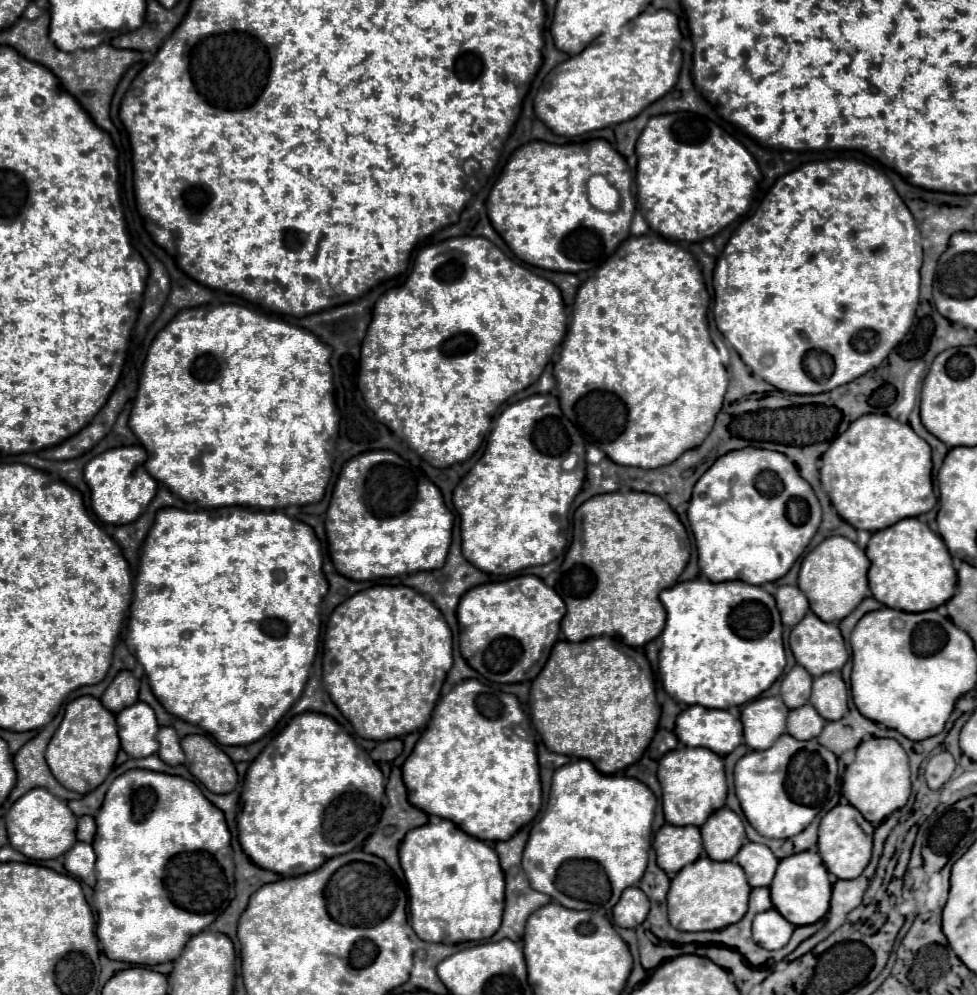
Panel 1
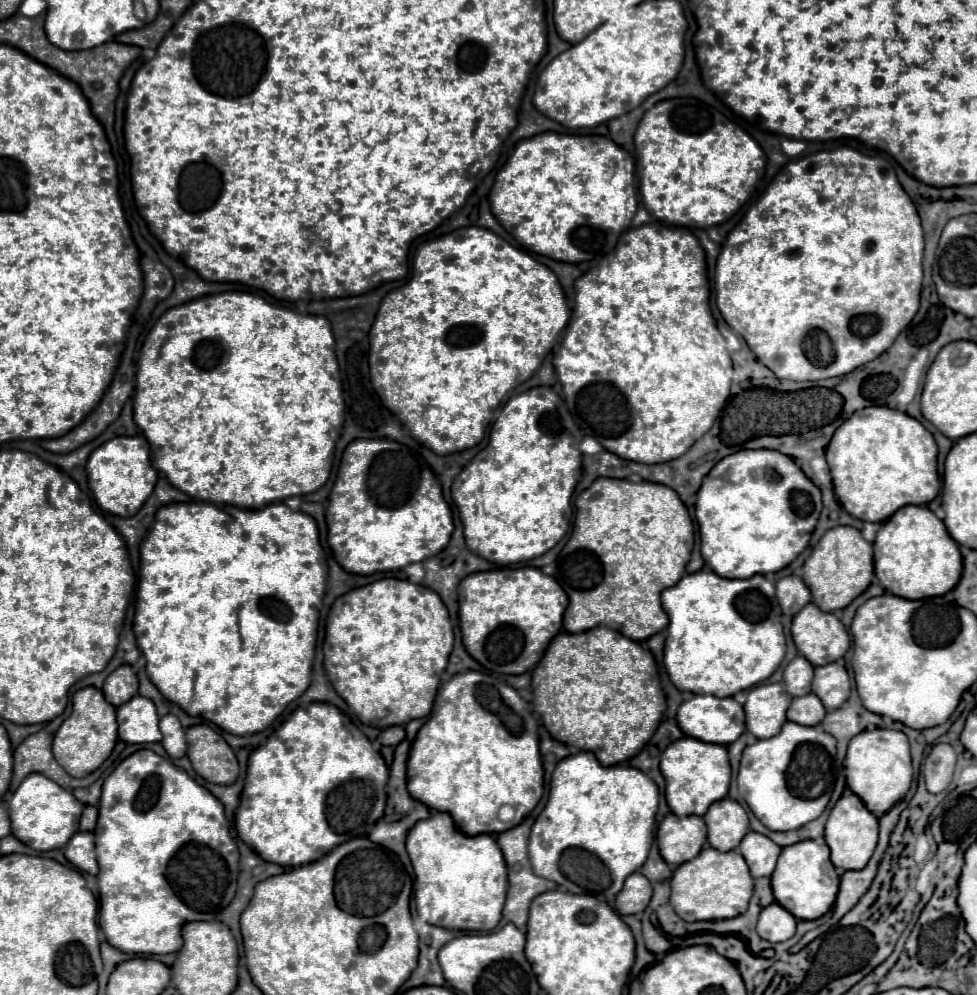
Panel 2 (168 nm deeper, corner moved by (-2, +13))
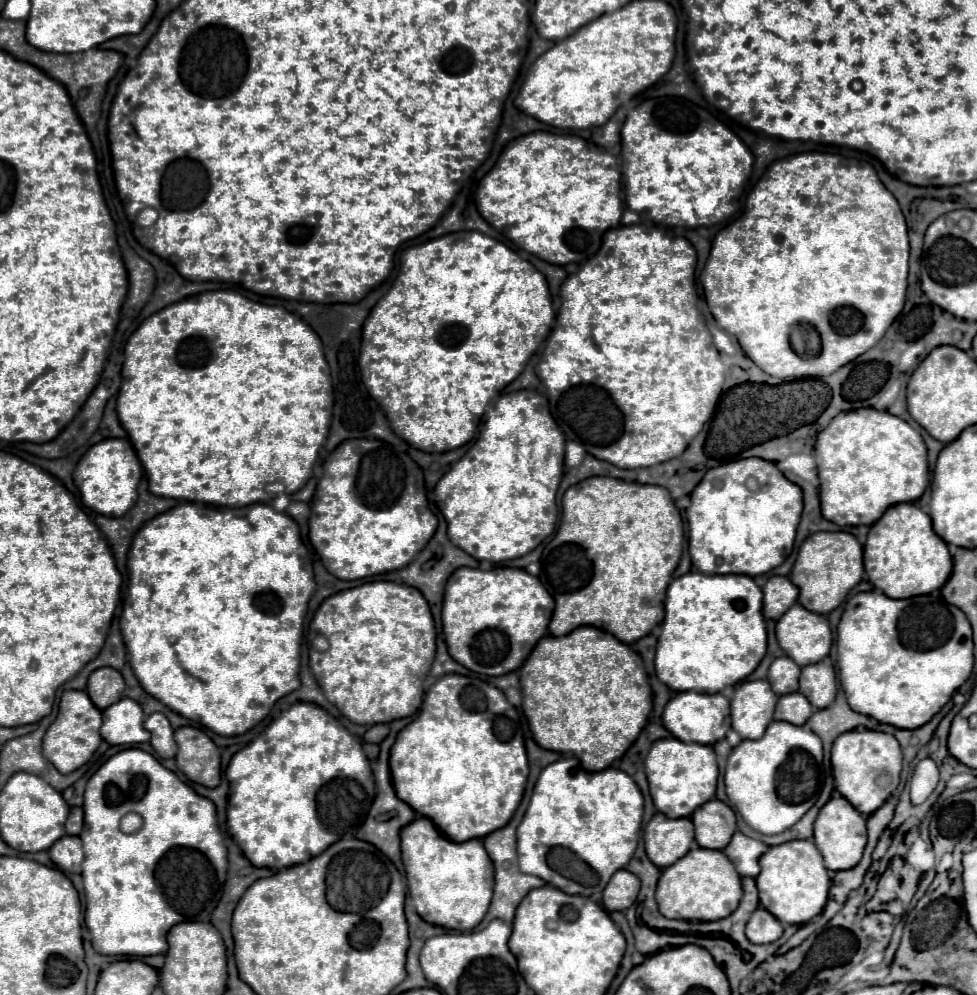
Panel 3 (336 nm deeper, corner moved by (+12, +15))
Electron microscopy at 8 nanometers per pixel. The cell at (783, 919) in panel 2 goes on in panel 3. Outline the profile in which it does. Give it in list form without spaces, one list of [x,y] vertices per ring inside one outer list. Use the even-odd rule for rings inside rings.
[[[758,908],[746,924],[746,936],[752,944],[776,942],[784,932],[784,926],[764,908]]]

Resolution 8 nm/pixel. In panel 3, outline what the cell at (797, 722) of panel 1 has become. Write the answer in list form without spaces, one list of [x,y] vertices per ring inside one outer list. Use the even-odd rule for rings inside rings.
[[[792,692],[788,696],[778,698],[774,720],[784,720],[790,724],[802,726],[810,714],[812,714],[812,706],[808,704],[806,696],[802,696],[800,692]]]

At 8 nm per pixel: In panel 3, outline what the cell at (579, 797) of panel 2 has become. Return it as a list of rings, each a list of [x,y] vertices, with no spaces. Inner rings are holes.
[[[574,756],[560,758],[548,764],[534,786],[530,806],[518,826],[518,862],[524,874],[538,876],[566,894],[580,894],[594,902],[602,902],[602,890],[612,874],[626,868],[635,853],[642,826],[642,794],[636,782],[622,770],[606,768],[600,772],[586,772]]]

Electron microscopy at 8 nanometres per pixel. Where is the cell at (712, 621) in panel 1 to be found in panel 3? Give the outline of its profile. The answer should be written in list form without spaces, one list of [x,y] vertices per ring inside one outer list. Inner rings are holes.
[[[688,572],[676,580],[670,582],[672,586],[668,586],[666,592],[666,618],[662,622],[662,634],[658,638],[658,646],[656,646],[656,674],[660,678],[660,682],[664,682],[670,690],[676,692],[686,692],[686,690],[694,690],[694,692],[706,692],[706,694],[716,694],[726,686],[734,686],[738,682],[742,682],[746,676],[750,676],[756,666],[760,664],[760,660],[766,654],[766,626],[764,626],[764,616],[762,616],[762,590],[758,588],[758,584],[750,578],[750,576],[742,576],[742,574],[714,574],[714,576],[706,576],[700,572]]]

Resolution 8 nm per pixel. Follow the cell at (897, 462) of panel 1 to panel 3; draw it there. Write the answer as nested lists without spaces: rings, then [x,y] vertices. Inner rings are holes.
[[[874,408],[840,412],[820,434],[814,446],[814,458],[820,476],[822,516],[838,526],[872,526],[894,504],[918,500],[930,480],[928,452],[922,436],[902,418]]]

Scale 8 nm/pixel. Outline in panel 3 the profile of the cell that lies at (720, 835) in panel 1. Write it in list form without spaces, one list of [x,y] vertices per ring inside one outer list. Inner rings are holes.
[[[716,798],[702,804],[692,814],[692,822],[696,826],[696,842],[710,850],[724,850],[736,832],[736,814],[728,804]]]

